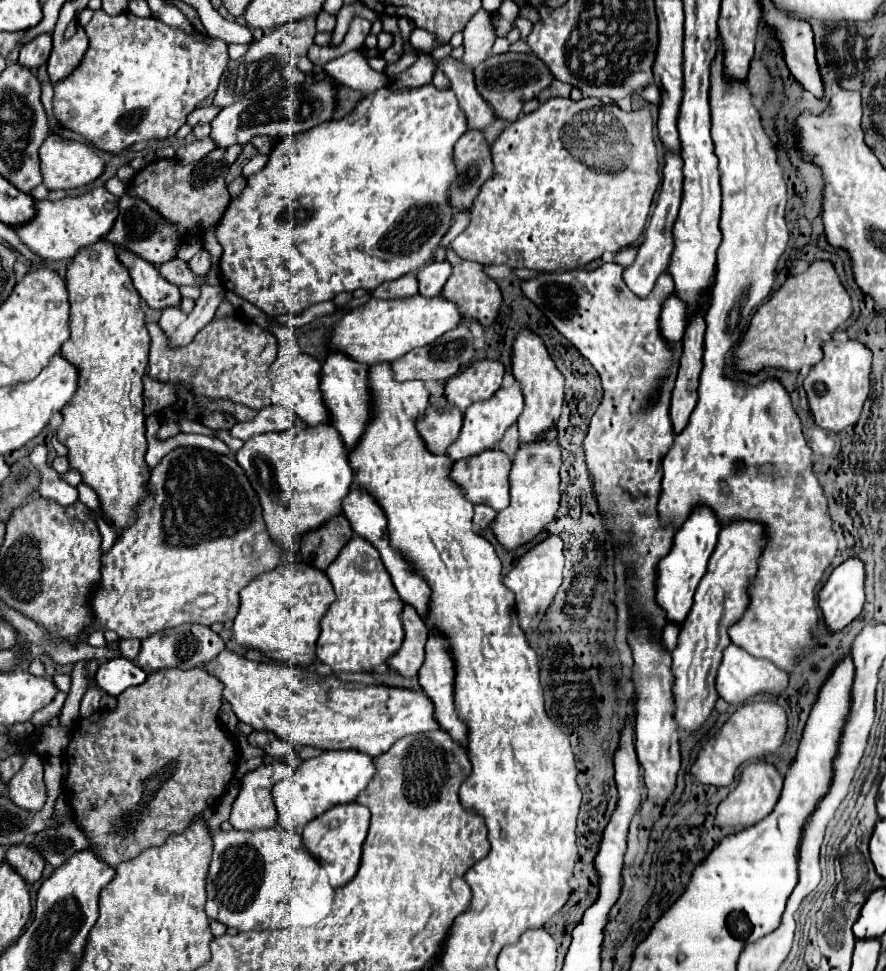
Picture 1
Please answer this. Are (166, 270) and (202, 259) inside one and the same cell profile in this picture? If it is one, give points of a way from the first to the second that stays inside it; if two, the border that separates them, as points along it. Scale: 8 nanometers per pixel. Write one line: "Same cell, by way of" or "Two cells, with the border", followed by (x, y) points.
Two cells, with the border (188, 263), (188, 267), (191, 269), (191, 272), (195, 276), (204, 279)

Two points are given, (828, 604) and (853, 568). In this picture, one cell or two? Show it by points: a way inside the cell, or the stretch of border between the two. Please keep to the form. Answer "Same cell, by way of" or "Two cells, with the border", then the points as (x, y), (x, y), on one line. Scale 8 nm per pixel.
Same cell, by way of (829, 604)

